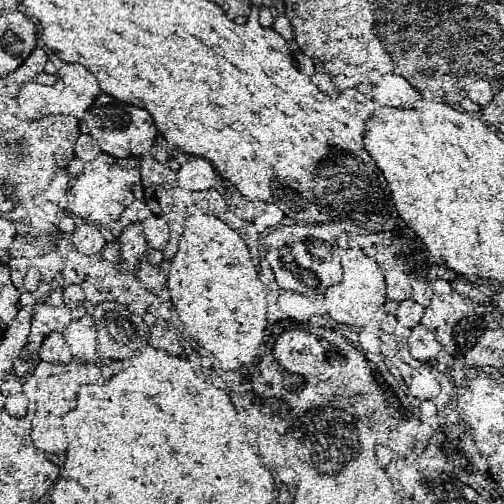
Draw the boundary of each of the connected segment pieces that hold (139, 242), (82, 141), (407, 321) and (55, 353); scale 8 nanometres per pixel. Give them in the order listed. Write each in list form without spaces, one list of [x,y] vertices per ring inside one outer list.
[[[130,223],[122,235],[120,235],[120,255],[124,259],[124,263],[136,265],[136,261],[142,257],[146,249],[146,237],[142,233],[142,227],[138,223]]]
[[[78,135],[76,143],[74,143],[74,155],[76,155],[82,163],[98,157],[98,153],[100,153],[100,149],[96,147],[96,143],[92,141],[90,135]]]
[[[402,299],[394,315],[402,327],[414,327],[420,321],[420,317],[424,315],[424,307],[418,305],[414,299]]]
[[[52,331],[44,339],[44,343],[38,349],[38,357],[44,359],[44,361],[50,361],[50,363],[56,363],[56,365],[66,365],[66,363],[70,363],[74,359],[70,347],[62,339],[62,335],[56,333],[56,331]]]

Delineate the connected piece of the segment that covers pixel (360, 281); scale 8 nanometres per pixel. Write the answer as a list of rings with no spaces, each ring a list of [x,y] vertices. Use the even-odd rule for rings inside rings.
[[[342,249],[340,251],[340,263],[344,267],[344,277],[342,277],[342,281],[338,281],[338,283],[334,283],[334,285],[330,285],[326,289],[324,303],[326,303],[326,307],[330,311],[330,317],[336,323],[362,327],[376,315],[376,311],[380,309],[380,305],[386,299],[384,271],[376,265],[374,259],[366,257],[358,249]]]

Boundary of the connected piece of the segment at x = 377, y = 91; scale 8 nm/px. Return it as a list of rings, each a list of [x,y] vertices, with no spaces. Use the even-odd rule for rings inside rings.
[[[384,75],[374,83],[370,97],[382,105],[394,107],[414,107],[418,101],[416,89],[398,75]]]

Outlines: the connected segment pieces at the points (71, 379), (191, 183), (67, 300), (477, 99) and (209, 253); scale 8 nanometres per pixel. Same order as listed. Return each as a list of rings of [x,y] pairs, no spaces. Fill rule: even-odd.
[[[76,361],[74,369],[66,369],[60,375],[48,377],[46,383],[40,385],[38,389],[38,403],[36,403],[36,411],[32,417],[32,425],[34,425],[34,433],[32,433],[32,443],[46,451],[46,453],[62,453],[68,447],[68,439],[64,433],[64,425],[62,425],[62,415],[70,409],[74,409],[76,405],[76,393],[82,385],[88,383],[98,383],[102,381],[102,373],[98,367],[90,365],[88,361]]]
[[[190,157],[176,171],[176,181],[182,189],[206,189],[214,183],[214,167],[204,157]]]
[[[66,285],[62,289],[62,295],[64,295],[64,305],[66,307],[74,307],[76,303],[82,303],[86,299],[86,295],[82,293],[82,289],[78,285]]]
[[[474,81],[466,89],[466,95],[468,95],[468,99],[472,99],[478,105],[484,105],[484,103],[488,103],[492,99],[492,91],[490,91],[490,87],[488,87],[486,81]]]
[[[196,211],[186,217],[166,286],[190,337],[206,347],[222,369],[248,363],[266,325],[266,297],[246,243],[224,221]]]

